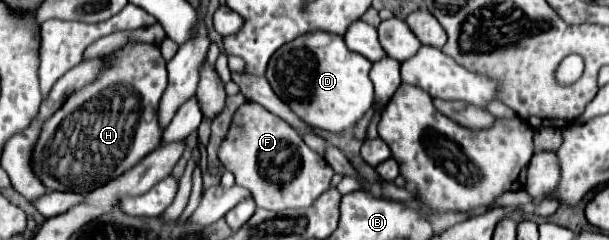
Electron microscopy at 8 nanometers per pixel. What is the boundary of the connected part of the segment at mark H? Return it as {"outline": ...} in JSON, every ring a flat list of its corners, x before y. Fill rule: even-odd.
{"outline":[[128,45,116,53,120,57,120,65,98,77,94,85,88,89,80,89,74,93,62,107,60,113,54,113,52,119,44,123,40,133,40,141,36,143,32,165,36,175,50,191,74,191,80,195,88,195,90,191,98,189,100,185,120,177,124,169,132,169,140,157,148,155,156,145,162,143,162,127,158,121,158,107,162,93,168,87,166,77,166,61,160,55,156,45]]}

